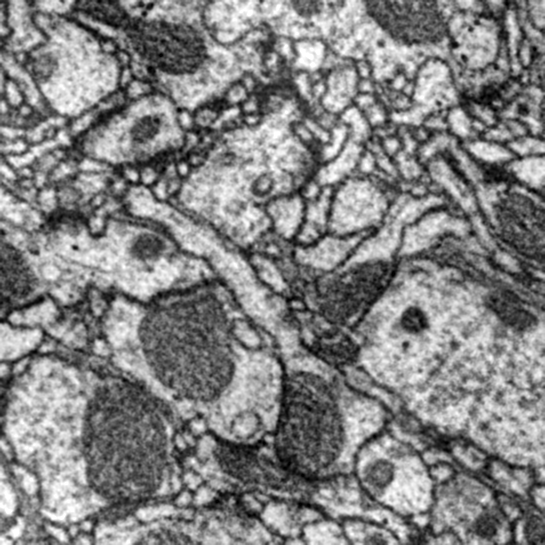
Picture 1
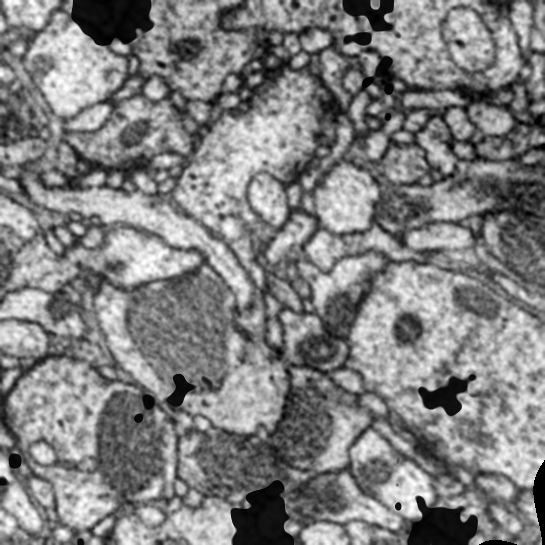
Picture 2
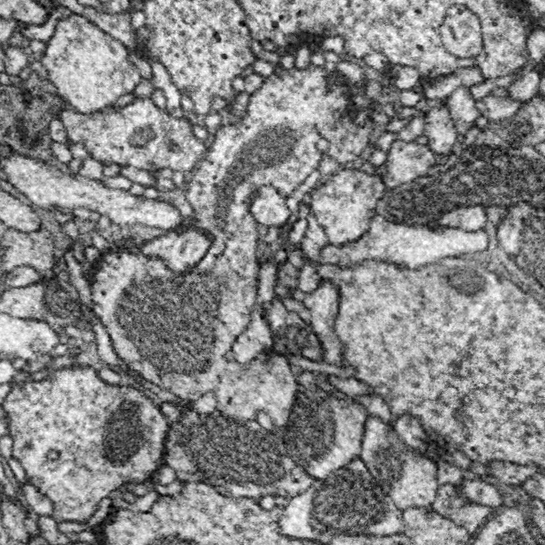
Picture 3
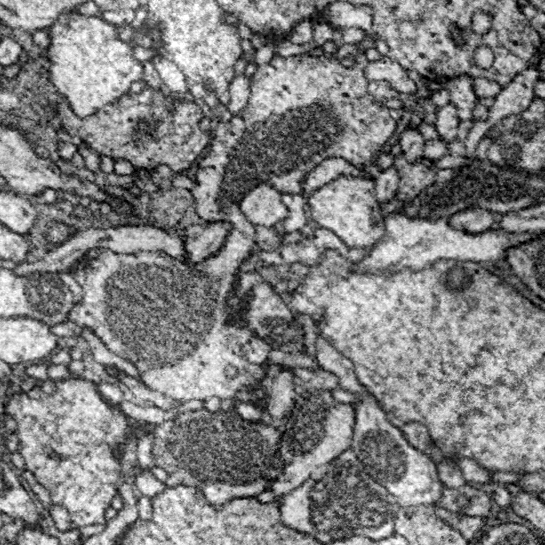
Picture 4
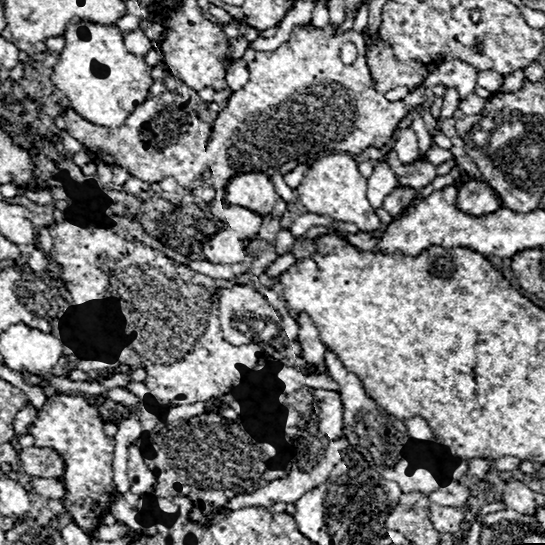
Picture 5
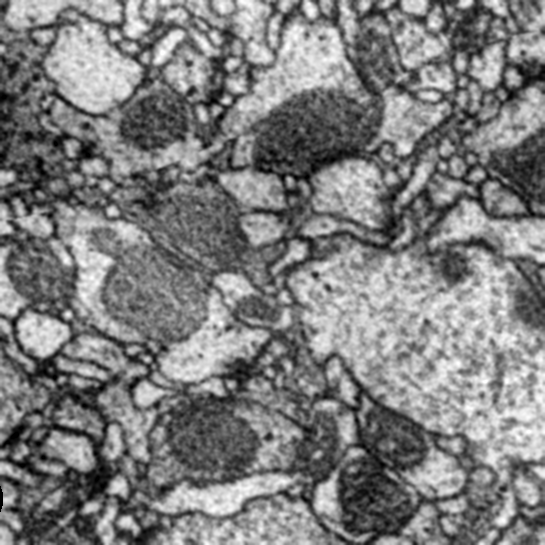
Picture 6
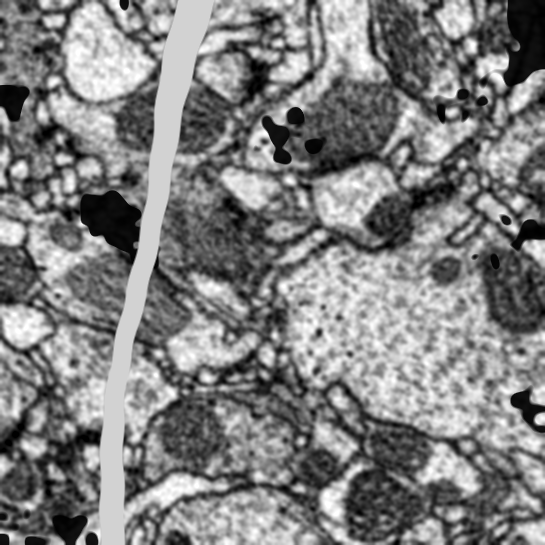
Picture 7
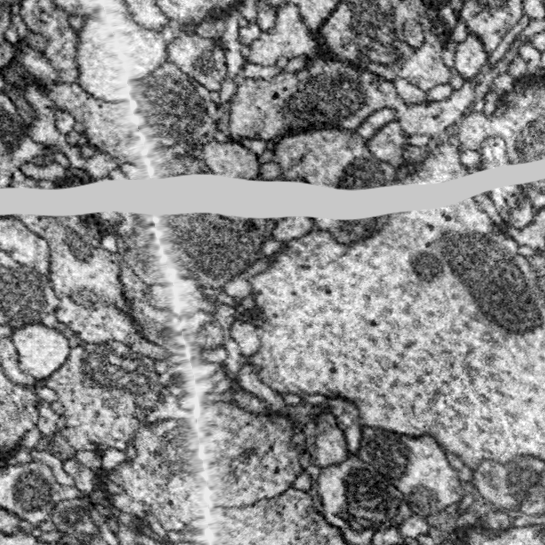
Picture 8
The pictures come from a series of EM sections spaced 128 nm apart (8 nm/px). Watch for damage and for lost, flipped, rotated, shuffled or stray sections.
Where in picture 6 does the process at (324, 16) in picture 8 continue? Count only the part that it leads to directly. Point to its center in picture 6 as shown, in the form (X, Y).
(309, 109)

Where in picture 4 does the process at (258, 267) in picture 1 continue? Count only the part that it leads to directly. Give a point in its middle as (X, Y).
(310, 329)

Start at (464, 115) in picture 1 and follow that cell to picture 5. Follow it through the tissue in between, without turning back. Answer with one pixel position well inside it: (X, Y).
(463, 77)

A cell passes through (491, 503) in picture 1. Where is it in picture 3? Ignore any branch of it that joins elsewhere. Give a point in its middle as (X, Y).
(449, 503)

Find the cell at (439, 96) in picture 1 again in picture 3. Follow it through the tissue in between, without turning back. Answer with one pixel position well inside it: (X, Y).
(416, 129)

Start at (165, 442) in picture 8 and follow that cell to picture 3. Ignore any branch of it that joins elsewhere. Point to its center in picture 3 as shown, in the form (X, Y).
(239, 459)

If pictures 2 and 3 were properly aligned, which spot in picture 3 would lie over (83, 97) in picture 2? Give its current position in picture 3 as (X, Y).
(91, 98)

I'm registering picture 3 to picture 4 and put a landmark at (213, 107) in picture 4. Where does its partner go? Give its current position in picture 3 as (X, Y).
(215, 113)

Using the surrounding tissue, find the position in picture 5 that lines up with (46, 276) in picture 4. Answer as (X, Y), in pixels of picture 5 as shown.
(50, 286)

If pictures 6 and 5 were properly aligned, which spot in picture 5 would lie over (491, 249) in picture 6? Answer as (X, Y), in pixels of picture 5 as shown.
(475, 243)

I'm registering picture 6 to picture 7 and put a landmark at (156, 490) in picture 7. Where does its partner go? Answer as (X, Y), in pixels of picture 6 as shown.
(163, 493)

